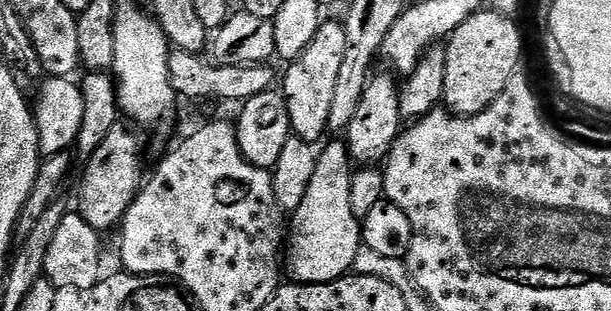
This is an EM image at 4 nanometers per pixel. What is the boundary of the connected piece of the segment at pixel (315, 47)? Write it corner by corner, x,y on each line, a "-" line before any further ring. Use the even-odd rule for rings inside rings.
322,20
315,39
288,66
285,73
283,92
287,103
287,115
291,115
292,136
320,142
321,136
329,133
331,102
335,99
335,83
339,79
339,66
343,64
343,55
347,51
347,31
340,20

